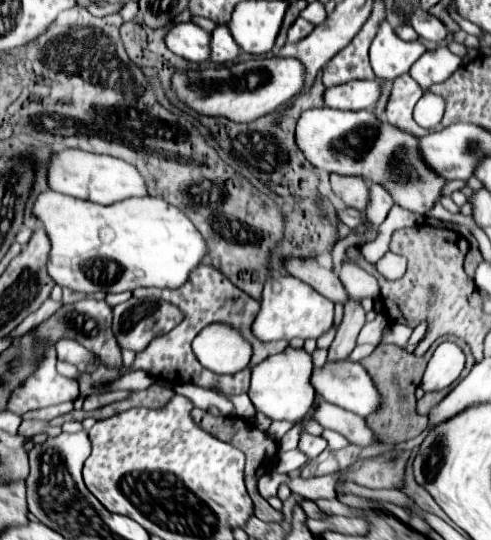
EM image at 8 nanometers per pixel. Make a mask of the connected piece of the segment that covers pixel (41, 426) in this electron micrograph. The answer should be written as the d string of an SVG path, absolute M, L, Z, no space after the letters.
M21 421L17 433L19 435L25 435L25 437L33 437L33 435L39 435L39 433L49 433L51 429L47 427L47 421Z

